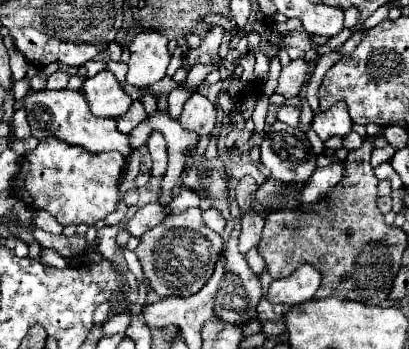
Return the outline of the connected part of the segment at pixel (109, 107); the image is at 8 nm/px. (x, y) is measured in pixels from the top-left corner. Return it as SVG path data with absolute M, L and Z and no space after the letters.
M100 71L94 77L86 77L82 91L90 111L96 117L120 117L132 105L132 99L122 91L110 71Z

